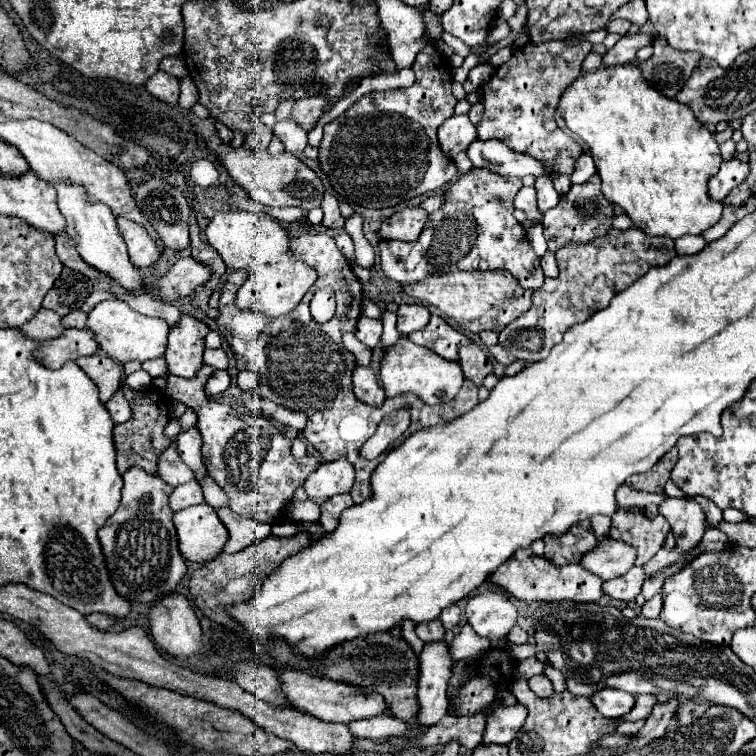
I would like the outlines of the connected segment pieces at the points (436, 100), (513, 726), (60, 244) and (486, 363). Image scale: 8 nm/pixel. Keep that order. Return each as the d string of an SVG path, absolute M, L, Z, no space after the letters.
M429 40L429 44L425 44L425 48L417 54L413 72L415 72L415 84L411 88L365 94L341 116L325 124L323 142L319 146L321 168L329 176L331 186L353 204L365 208L397 206L409 198L443 190L457 176L457 168L453 160L441 152L437 142L437 128L449 116L453 116L453 108L457 104L457 100L451 94L453 74L451 74L449 58L441 54L435 48L435 44Z
M515 704L515 706L499 706L489 718L487 718L487 728L483 742L485 744L509 744L517 730L527 720L527 706Z
M65 234L65 236L55 236L55 246L57 246L57 256L59 256L59 260L61 260L67 268L71 268L71 270L75 270L75 272L81 272L83 276L87 276L87 278L91 278L91 280L105 278L103 272L99 272L97 268L93 268L93 266L89 266L85 260L81 260L81 256L79 256L77 250L75 250L73 240L71 240L67 234Z
M471 342L469 346L463 346L459 350L459 364L461 364L465 378L479 386L483 384L483 378L493 370L491 360L475 342Z

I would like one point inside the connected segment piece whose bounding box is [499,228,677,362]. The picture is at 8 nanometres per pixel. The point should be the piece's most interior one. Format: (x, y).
(590, 274)

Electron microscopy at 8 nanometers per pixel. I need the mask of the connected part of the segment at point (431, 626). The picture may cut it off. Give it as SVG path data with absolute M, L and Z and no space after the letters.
M429 620L429 622L419 622L415 632L423 642L433 642L433 640L441 640L443 638L445 628L443 628L441 620Z

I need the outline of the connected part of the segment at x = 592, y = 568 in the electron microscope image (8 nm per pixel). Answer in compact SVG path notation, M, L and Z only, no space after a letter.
M605 536L597 546L583 554L581 566L603 580L611 580L623 576L635 564L635 558L637 552L633 546L625 544L623 540Z

